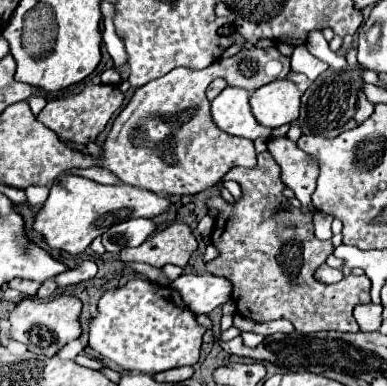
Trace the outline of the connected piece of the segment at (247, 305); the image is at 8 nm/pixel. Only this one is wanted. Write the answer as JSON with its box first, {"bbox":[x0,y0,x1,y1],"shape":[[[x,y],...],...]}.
{"bbox":[205,150,371,334],"shape":[[[265,150],[257,154],[255,168],[233,168],[225,174],[225,180],[239,182],[243,190],[243,198],[235,204],[227,204],[221,196],[209,198],[207,206],[219,210],[215,218],[215,226],[211,232],[211,244],[219,250],[219,256],[205,264],[205,270],[215,276],[223,276],[231,280],[233,294],[231,300],[237,306],[237,312],[255,322],[269,322],[285,318],[289,320],[297,332],[309,334],[319,330],[337,330],[337,332],[359,332],[359,326],[353,318],[353,308],[361,302],[371,302],[369,288],[371,282],[367,276],[345,276],[337,284],[321,284],[313,278],[315,270],[325,262],[325,258],[333,252],[331,240],[321,242],[313,236],[311,216],[305,216],[299,208],[291,208],[287,198],[281,194],[285,184],[281,182],[281,168],[273,160],[273,156]]]}

